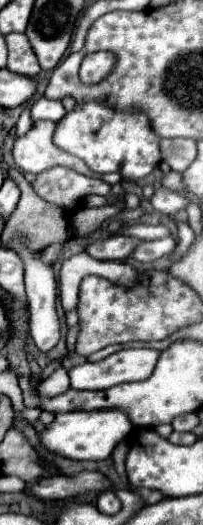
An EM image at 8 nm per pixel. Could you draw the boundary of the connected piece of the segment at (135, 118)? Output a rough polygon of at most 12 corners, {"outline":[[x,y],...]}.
{"outline":[[76,105],[54,143],[96,173],[142,179],[160,137],[142,113]]}

